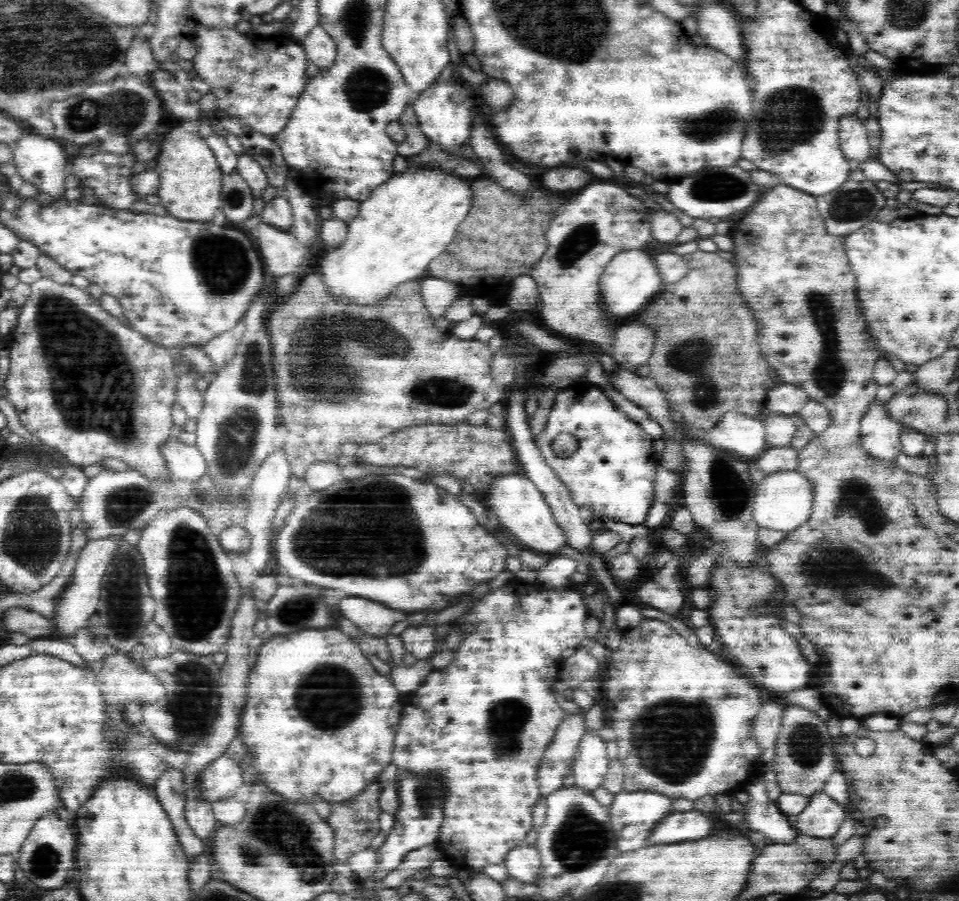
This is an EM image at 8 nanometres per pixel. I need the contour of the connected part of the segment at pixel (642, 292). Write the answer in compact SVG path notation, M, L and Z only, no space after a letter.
M636 247L616 253L600 278L600 295L603 296L606 309L616 315L616 319L637 315L662 290L664 280L656 267L656 258L648 248Z

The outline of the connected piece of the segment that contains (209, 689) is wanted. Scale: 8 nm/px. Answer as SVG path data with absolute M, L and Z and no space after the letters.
M182 651L166 658L150 658L146 662L146 671L164 684L166 696L155 703L141 706L143 726L153 738L169 750L192 751L204 736L208 736L218 716L221 693L221 666L213 660L213 655Z

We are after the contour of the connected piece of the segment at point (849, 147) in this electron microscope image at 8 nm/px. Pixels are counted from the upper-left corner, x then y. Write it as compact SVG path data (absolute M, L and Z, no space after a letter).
M842 116L839 124L840 149L853 164L870 158L870 145L865 124L857 116Z

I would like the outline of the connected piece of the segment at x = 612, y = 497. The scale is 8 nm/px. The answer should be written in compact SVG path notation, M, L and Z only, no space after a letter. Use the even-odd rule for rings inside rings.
M580 380L580 384L571 386L572 400L556 400L552 404L548 426L536 438L536 446L578 506L587 506L598 520L612 518L633 526L643 524L655 501L655 474L659 466L656 439L648 435L648 428L640 420L616 412L616 400L612 400L612 392L604 384L586 384ZM560 432L573 434L578 441L571 456L552 452L552 442Z

